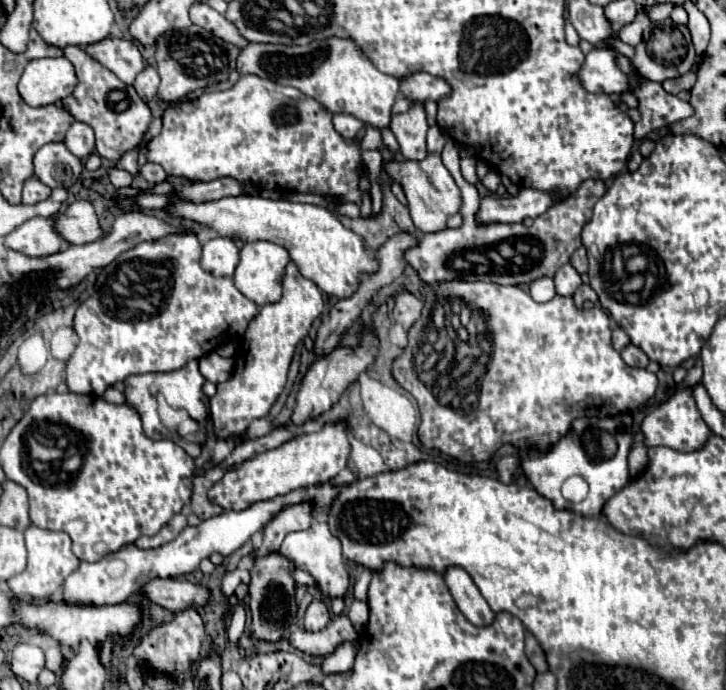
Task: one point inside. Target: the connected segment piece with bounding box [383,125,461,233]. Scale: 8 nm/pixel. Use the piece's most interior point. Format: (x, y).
(433, 197)

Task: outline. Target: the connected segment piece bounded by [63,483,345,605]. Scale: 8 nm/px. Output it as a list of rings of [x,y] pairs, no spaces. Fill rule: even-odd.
[[[317,483],[317,485],[309,485],[309,487],[299,487],[299,489],[289,491],[287,495],[279,495],[279,497],[273,497],[273,499],[267,499],[267,501],[257,501],[251,507],[247,507],[245,511],[223,511],[221,515],[205,519],[195,527],[187,525],[173,543],[165,543],[157,549],[135,551],[137,549],[135,545],[125,545],[119,551],[105,555],[105,559],[101,559],[97,563],[81,561],[79,567],[71,575],[65,577],[65,595],[63,595],[63,599],[65,601],[73,599],[73,603],[97,603],[97,605],[101,605],[101,603],[123,603],[123,601],[127,601],[127,597],[131,597],[143,585],[147,585],[149,581],[153,581],[157,577],[167,579],[167,577],[181,577],[181,575],[193,573],[199,567],[201,559],[211,557],[213,553],[221,553],[223,557],[231,555],[253,533],[263,529],[281,509],[285,509],[289,505],[311,503],[313,505],[313,517],[319,515],[321,511],[329,511],[343,487],[345,485],[333,485],[333,483]]]

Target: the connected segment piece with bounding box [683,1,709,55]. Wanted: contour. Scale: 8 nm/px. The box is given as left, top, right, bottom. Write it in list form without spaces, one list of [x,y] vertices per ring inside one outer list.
[[[685,1],[683,7],[685,7],[685,11],[689,13],[689,23],[687,23],[687,27],[689,27],[689,31],[691,31],[695,51],[697,51],[697,55],[703,55],[703,51],[705,51],[705,47],[707,47],[707,43],[709,43],[709,21],[707,21],[707,17],[705,17],[697,7],[693,7],[691,1]]]

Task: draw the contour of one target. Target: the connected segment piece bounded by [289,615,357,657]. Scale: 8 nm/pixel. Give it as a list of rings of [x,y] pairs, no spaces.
[[[339,615],[335,617],[323,631],[317,633],[309,633],[305,629],[297,629],[291,637],[289,643],[299,649],[305,651],[309,655],[317,655],[317,657],[325,657],[329,653],[335,651],[335,647],[343,641],[353,641],[357,639],[357,631],[353,629],[351,621],[347,615]]]

